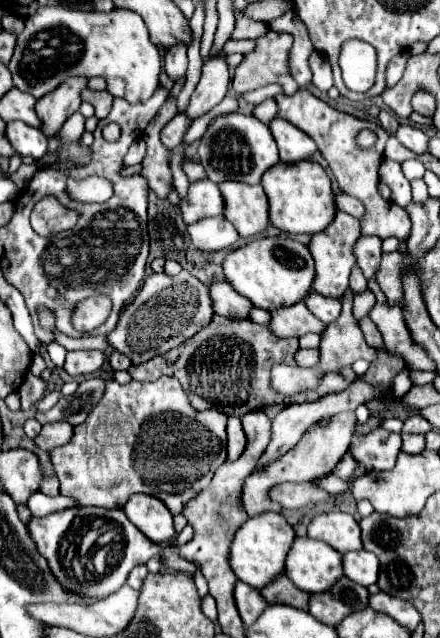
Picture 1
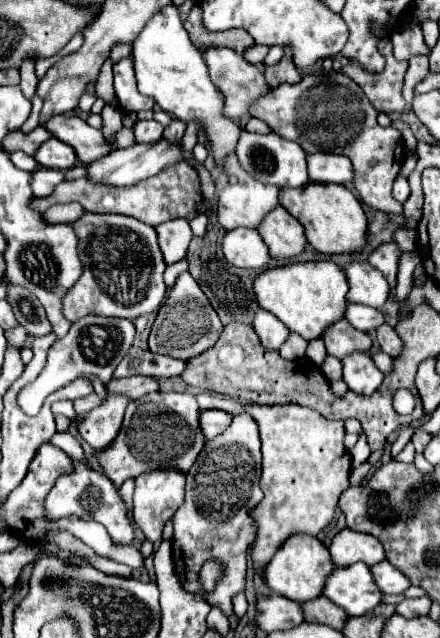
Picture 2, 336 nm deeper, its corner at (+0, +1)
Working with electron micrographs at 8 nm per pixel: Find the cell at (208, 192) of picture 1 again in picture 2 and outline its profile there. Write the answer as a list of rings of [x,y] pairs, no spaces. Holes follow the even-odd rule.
[[[230,153],[226,157],[226,169],[231,174],[238,177],[238,181],[234,185],[228,185],[222,193],[220,193],[220,199],[218,199],[218,221],[222,223],[224,229],[236,229],[236,227],[250,227],[250,229],[256,229],[264,215],[268,215],[268,211],[272,211],[280,201],[278,201],[278,193],[280,189],[278,187],[272,187],[272,185],[264,185],[256,179],[252,179],[252,175],[248,175],[242,168],[235,153]]]

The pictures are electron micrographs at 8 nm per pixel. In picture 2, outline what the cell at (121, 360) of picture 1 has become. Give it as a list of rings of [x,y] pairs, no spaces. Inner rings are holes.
[[[132,347],[128,355],[120,361],[114,371],[114,379],[130,377],[130,375],[156,375],[156,377],[178,377],[186,367],[186,361],[176,361],[168,355],[144,351],[140,347]]]

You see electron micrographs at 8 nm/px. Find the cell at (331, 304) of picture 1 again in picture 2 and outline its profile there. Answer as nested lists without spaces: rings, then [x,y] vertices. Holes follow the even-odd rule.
[[[354,303],[348,305],[346,319],[348,319],[356,329],[360,329],[360,331],[372,331],[372,329],[378,329],[380,325],[386,323],[382,311],[372,309],[372,307],[364,307],[364,305],[354,305]]]

